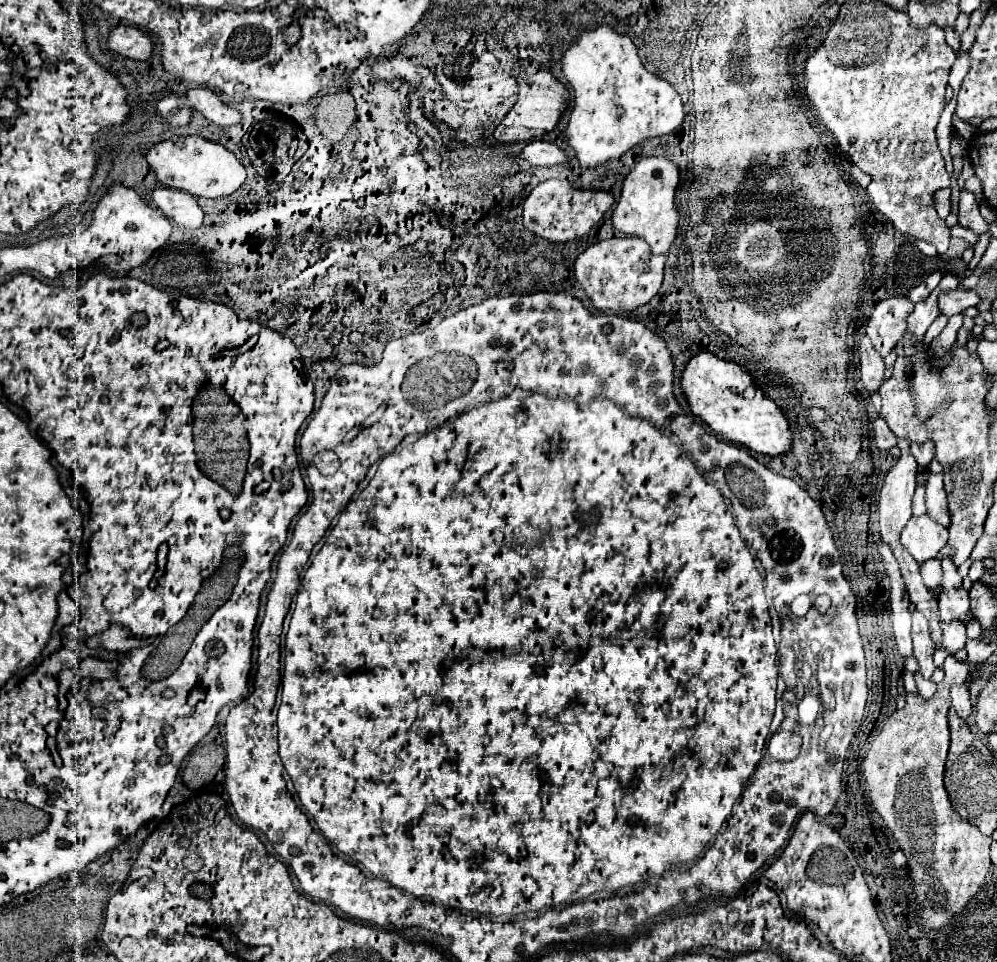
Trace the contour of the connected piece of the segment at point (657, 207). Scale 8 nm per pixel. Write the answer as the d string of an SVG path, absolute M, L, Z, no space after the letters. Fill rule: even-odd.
M646 157L630 171L622 185L622 195L612 213L614 229L642 237L654 255L664 255L676 239L678 209L674 205L674 193L680 185L680 167L668 157Z

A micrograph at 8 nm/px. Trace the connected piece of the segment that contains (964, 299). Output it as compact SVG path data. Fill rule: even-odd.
M956 289L956 291L950 291L950 293L942 293L940 299L938 299L940 311L946 317L962 313L968 307L978 307L978 303L980 303L980 297L976 295L976 291L962 291L962 289Z

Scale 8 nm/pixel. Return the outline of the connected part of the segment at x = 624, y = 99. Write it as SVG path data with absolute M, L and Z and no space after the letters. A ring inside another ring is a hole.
M608 25L582 31L564 51L562 71L576 95L566 141L576 151L582 169L618 159L636 143L668 135L684 121L684 107L676 89L648 73L630 37L618 35Z

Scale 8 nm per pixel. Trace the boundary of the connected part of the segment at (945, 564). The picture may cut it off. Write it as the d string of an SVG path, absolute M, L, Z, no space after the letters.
M942 555L940 565L942 565L942 579L938 593L940 617L944 621L950 621L962 613L968 613L970 599L968 599L968 591L962 587L962 577L958 573L958 567L952 563L952 557Z

